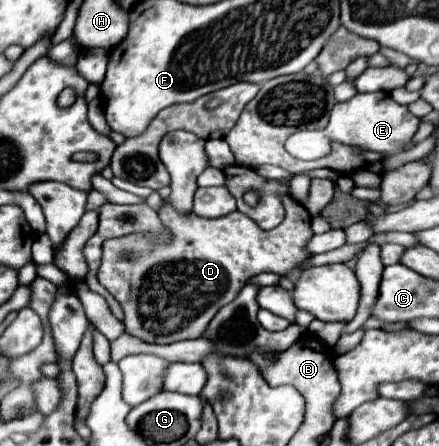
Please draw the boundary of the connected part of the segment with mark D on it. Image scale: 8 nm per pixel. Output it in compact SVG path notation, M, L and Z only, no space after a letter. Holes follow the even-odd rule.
M287 197L285 201L285 219L271 231L263 231L261 227L257 227L257 223L253 223L247 215L235 211L229 213L225 217L219 219L203 219L197 217L195 213L189 215L179 215L177 211L173 211L173 207L165 201L163 209L159 211L159 219L163 223L163 227L169 229L171 233L171 243L159 243L155 239L151 239L151 235L147 233L133 233L127 237L119 237L119 239L109 239L102 246L101 267L97 271L97 279L103 283L103 287L107 291L113 293L113 297L119 301L119 305L125 311L125 333L143 339L145 343L159 343L159 345L167 345L167 343L175 343L175 341L183 341L183 339L197 339L205 333L209 321L215 317L215 313L231 303L237 293L239 287L243 287L251 277L259 275L259 273L279 273L279 275L287 275L291 273L299 263L303 263L309 253L305 251L307 241L311 239L311 215L307 213L307 209L293 201L291 197ZM115 245L125 245L123 251L131 251L133 257L137 259L127 259L121 255L115 255ZM157 269L165 269L161 273L157 273L157 289L153 289L153 271Z

